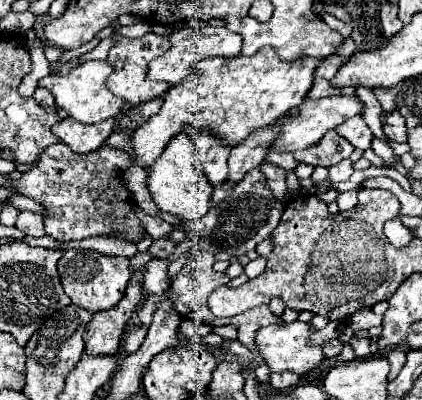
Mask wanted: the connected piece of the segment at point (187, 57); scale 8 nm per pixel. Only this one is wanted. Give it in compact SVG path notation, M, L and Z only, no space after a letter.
M188 26L188 28L172 28L172 32L168 34L170 40L170 50L166 50L162 56L158 56L156 60L152 60L148 64L148 78L150 80L160 80L160 82L168 82L178 84L180 80L184 80L184 76L188 76L192 72L192 68L204 60L204 58L212 58L212 56L238 56L240 48L242 48L242 38L236 32L230 32L226 28L216 28L216 26Z

